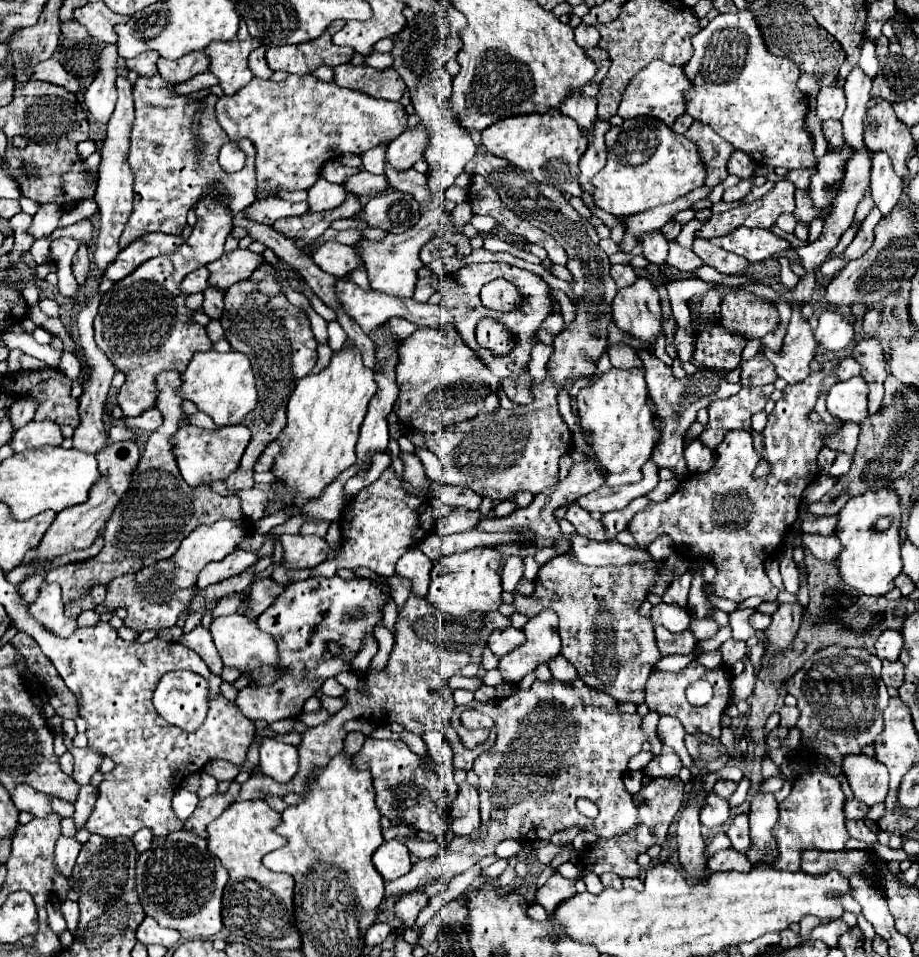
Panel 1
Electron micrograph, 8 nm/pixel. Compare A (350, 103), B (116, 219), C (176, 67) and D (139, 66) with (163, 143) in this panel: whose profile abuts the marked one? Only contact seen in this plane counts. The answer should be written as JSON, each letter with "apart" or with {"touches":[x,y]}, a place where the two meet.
{"A":{"touches":[254,161]},"B":{"touches":[130,167]},"C":{"touches":[165,79]},"D":{"touches":[148,76]}}

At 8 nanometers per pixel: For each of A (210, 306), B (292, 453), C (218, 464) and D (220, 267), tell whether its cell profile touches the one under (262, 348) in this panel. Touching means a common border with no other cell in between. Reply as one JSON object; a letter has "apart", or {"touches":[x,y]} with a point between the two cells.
{"A":{"touches":[223,305]},"B":{"touches":[287,403]},"C":{"touches":[243,451]},"D":{"touches":[246,278]}}

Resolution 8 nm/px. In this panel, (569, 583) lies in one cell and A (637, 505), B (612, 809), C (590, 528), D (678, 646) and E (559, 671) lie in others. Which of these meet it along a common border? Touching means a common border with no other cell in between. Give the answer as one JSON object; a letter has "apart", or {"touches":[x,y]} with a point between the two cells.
{"A":"apart","B":{"touches":[599,690]},"C":"apart","D":{"touches":[655,642]},"E":{"touches":[571,664]}}

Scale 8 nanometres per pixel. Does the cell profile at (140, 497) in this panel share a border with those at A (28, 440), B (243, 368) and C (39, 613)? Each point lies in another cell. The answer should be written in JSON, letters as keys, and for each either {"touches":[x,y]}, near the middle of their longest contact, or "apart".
{"A":"apart","B":{"touches":[178,386]},"C":{"touches":[59,589]}}

